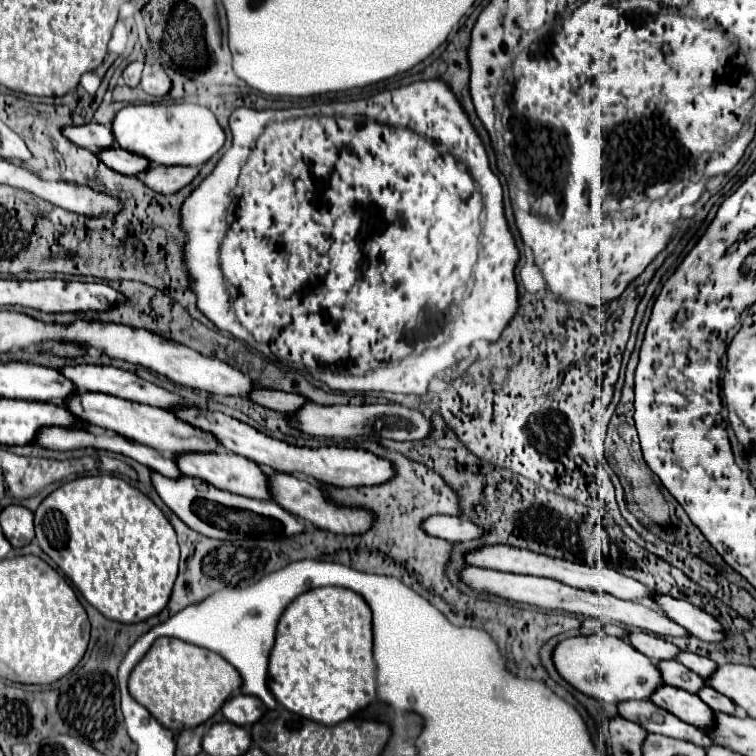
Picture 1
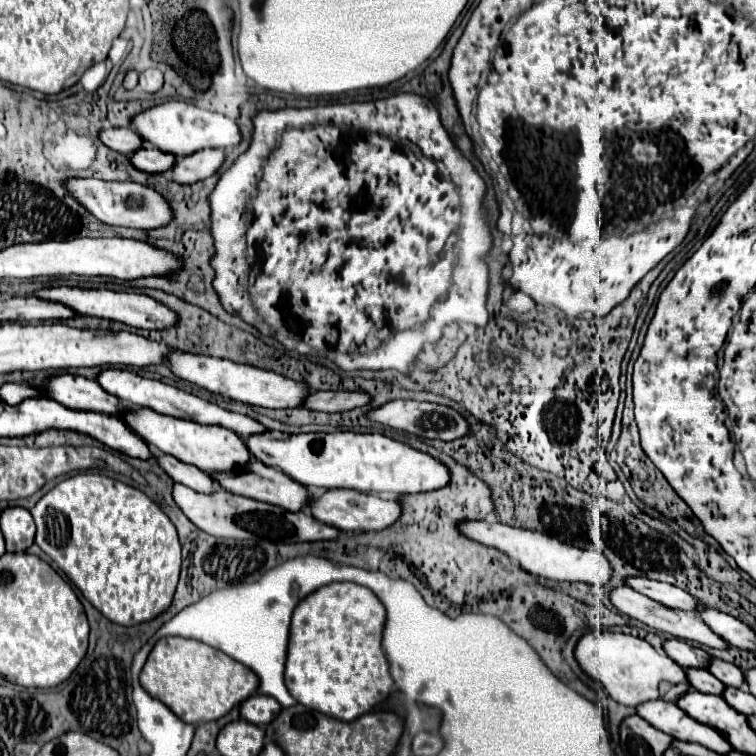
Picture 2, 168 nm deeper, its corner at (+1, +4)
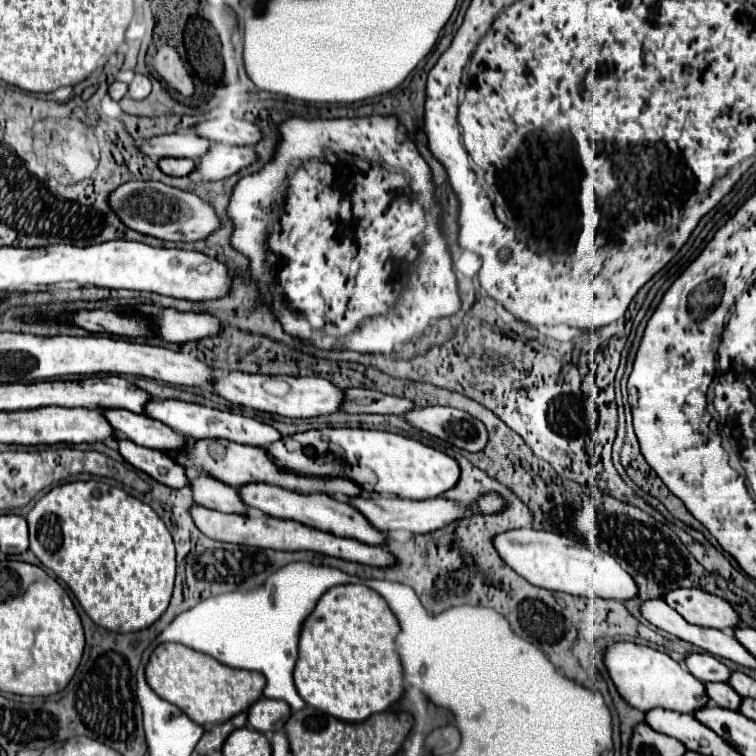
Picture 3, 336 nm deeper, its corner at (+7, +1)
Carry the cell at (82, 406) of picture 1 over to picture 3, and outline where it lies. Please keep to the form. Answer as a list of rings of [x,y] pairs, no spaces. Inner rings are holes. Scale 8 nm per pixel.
[[[204,439],[204,441],[194,441],[190,445],[190,455],[170,455],[174,461],[178,461],[182,467],[194,467],[198,473],[210,475],[218,481],[224,481],[232,487],[238,485],[248,485],[248,483],[270,483],[270,485],[278,485],[282,489],[288,491],[296,491],[296,493],[326,493],[326,495],[336,495],[342,493],[348,499],[352,497],[360,497],[364,493],[362,487],[358,487],[354,481],[350,479],[342,479],[342,477],[316,477],[316,475],[298,475],[286,469],[280,469],[276,465],[276,461],[266,453],[266,449],[260,447],[250,447],[250,445],[238,445],[238,443],[230,443],[226,439]]]

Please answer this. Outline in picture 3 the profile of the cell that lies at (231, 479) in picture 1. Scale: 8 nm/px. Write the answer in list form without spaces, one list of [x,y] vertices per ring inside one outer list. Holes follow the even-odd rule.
[[[250,483],[250,487],[242,487],[240,495],[248,507],[260,509],[264,515],[298,521],[302,525],[332,533],[336,537],[350,537],[350,539],[362,541],[366,545],[378,545],[378,547],[384,547],[386,539],[388,539],[386,533],[372,527],[372,523],[356,507],[352,507],[350,503],[336,501],[336,499],[326,497],[326,495],[294,495],[294,491],[280,491],[280,487],[270,487],[266,483],[262,483],[262,485]]]

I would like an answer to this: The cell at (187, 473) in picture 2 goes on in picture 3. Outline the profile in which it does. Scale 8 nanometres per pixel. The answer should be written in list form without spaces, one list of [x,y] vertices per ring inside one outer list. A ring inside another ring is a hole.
[[[200,475],[198,479],[190,481],[190,489],[198,505],[204,505],[208,509],[216,509],[222,513],[246,515],[246,503],[242,501],[236,487],[220,483],[218,479],[212,479],[208,475]]]

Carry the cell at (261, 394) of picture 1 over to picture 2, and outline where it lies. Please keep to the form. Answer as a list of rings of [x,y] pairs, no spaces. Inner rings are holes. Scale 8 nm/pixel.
[[[310,392],[302,404],[308,410],[322,412],[342,412],[364,406],[370,402],[370,396],[364,392]]]

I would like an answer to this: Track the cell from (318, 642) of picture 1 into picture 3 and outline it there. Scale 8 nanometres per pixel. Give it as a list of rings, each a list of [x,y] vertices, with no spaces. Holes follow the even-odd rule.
[[[338,585],[338,587],[332,587],[330,591],[326,591],[322,595],[322,599],[318,601],[316,609],[312,611],[312,615],[306,619],[304,627],[302,627],[302,635],[300,635],[300,655],[298,655],[298,661],[296,661],[296,669],[294,669],[294,683],[296,683],[296,689],[300,693],[300,697],[320,709],[320,711],[326,711],[328,715],[334,715],[336,719],[342,719],[342,721],[364,721],[368,719],[370,715],[374,713],[382,713],[384,709],[388,709],[392,703],[396,703],[402,693],[404,693],[404,671],[402,671],[402,663],[400,663],[400,655],[398,655],[398,649],[396,649],[396,635],[400,633],[400,625],[398,625],[398,619],[396,615],[392,613],[392,609],[388,607],[388,603],[384,601],[382,595],[378,595],[374,589],[366,587],[366,585]]]

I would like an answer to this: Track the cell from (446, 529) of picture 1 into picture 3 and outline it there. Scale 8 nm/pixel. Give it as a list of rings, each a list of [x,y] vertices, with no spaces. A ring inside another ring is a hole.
[[[518,529],[496,535],[494,547],[498,555],[524,579],[536,587],[550,591],[562,591],[578,597],[602,597],[628,601],[638,597],[638,587],[634,579],[620,567],[620,563],[600,547],[588,547],[564,535],[538,531],[538,529]]]

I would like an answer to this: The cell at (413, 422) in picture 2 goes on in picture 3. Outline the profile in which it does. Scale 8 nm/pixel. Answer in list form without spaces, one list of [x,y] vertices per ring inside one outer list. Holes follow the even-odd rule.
[[[424,407],[406,413],[406,417],[414,427],[448,441],[458,449],[478,453],[488,445],[488,429],[466,411],[454,407]]]

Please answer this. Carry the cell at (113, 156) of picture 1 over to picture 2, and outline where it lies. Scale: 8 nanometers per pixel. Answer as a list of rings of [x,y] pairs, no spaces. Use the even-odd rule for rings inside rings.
[[[140,148],[128,160],[136,170],[148,174],[166,172],[174,164],[174,156],[168,156],[166,152],[156,152],[156,148]]]

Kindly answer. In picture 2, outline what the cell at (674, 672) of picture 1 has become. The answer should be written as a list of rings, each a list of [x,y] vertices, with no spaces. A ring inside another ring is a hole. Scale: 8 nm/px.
[[[684,668],[684,674],[688,678],[688,684],[704,694],[720,694],[724,690],[724,684],[714,678],[708,670],[704,668]]]

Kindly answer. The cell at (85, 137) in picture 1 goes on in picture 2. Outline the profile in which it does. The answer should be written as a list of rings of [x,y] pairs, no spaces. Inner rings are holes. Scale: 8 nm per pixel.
[[[110,126],[110,128],[102,128],[98,136],[100,136],[102,144],[106,144],[114,152],[120,152],[126,156],[136,152],[142,144],[142,140],[132,132],[132,128],[112,128]]]

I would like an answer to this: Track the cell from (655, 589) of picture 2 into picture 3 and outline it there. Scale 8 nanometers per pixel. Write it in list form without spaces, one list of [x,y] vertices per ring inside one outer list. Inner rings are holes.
[[[678,589],[666,595],[666,603],[674,607],[688,623],[714,629],[734,629],[740,623],[740,615],[720,595],[706,593],[702,589]]]

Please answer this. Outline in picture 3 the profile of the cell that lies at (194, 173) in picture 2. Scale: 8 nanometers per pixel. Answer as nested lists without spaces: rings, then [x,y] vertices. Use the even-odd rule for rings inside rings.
[[[214,143],[210,151],[198,159],[198,169],[194,173],[202,175],[206,181],[218,181],[238,173],[244,167],[250,167],[258,159],[254,147],[238,147]]]

